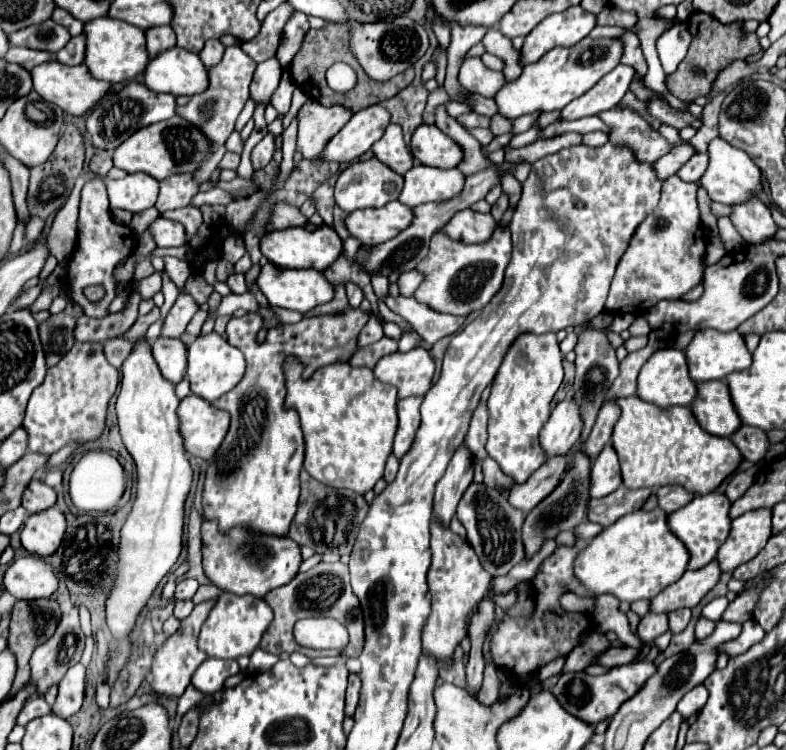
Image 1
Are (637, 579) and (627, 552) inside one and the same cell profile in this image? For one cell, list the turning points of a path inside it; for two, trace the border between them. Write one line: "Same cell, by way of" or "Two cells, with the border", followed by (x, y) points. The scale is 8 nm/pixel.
Same cell, by way of (629, 568)

